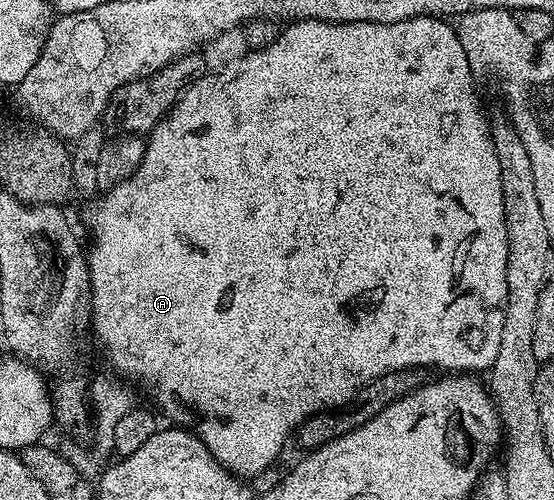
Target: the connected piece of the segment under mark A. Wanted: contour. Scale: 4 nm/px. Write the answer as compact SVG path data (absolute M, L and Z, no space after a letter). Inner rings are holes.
M425 16L425 17L423 17L423 18L407 18L407 19L406 19L406 20L402 20L402 21L401 21L401 22L391 22L391 23L390 23L390 24L378 24L378 23L377 23L377 22L323 22L323 21L322 21L322 20L314 20L314 19L313 19L313 18L302 18L302 19L299 19L299 20L292 20L292 21L289 21L289 22L288 22L288 23L287 23L287 25L285 25L285 26L288 26L288 27L286 27L286 28L285 28L285 26L284 26L284 27L283 27L283 29L281 29L281 30L280 30L280 31L279 31L279 33L278 33L278 34L277 34L277 36L276 36L276 39L275 39L275 40L274 40L274 44L270 44L270 45L269 45L269 46L267 46L267 47L266 47L266 48L262 48L262 49L261 49L261 50L249 50L249 51L248 51L248 54L247 54L247 55L246 55L246 56L242 56L242 60L234 60L234 64L230 64L230 65L229 65L229 66L227 66L227 67L226 67L226 68L222 68L222 69L221 69L221 70L217 70L217 71L215 71L215 72L208 72L208 73L205 73L205 75L204 75L204 77L202 77L202 78L198 78L198 79L196 79L196 83L195 83L195 84L194 84L194 85L193 85L193 86L190 86L190 87L188 87L188 89L187 89L187 90L185 90L185 91L184 91L184 93L183 93L183 94L181 94L181 96L180 96L180 101L179 101L179 102L177 102L177 103L176 103L176 105L175 105L175 106L173 106L173 107L172 107L172 109L171 109L171 110L169 110L169 111L168 111L168 113L167 113L167 114L165 114L165 115L164 115L164 117L163 117L163 118L161 118L161 120L160 120L160 122L159 122L159 124L157 124L157 126L155 126L155 128L154 128L154 129L152 129L152 130L151 130L151 131L150 131L150 133L149 133L149 134L148 134L148 135L147 135L147 138L146 138L146 145L145 145L145 147L144 147L144 155L143 155L143 156L142 156L142 162L141 162L141 164L140 164L140 167L139 167L139 168L138 168L138 169L136 169L136 171L134 171L134 172L133 172L133 173L132 173L132 175L130 175L130 176L129 176L129 177L128 177L128 178L127 178L127 179L126 179L126 180L122 180L122 181L121 181L121 182L120 182L120 183L118 183L118 185L116 185L116 186L112 186L112 187L111 187L111 188L109 188L109 189L108 189L108 190L105 190L105 191L103 191L103 193L101 193L101 194L100 194L100 195L99 195L99 197L97 197L97 198L96 198L96 199L95 199L95 202L94 202L94 203L96 203L96 207L94 207L94 208L93 208L93 210L92 210L92 215L90 215L90 216L89 216L89 218L88 218L88 226L89 226L89 228L90 228L90 229L92 229L92 238L93 238L93 240L94 240L94 241L96 241L96 243L94 243L94 244L93 244L93 246L92 246L92 247L90 247L90 248L89 248L89 247L87 247L87 250L86 250L86 257L87 257L87 259L88 259L88 271L89 271L89 272L90 272L90 284L91 284L91 285L92 285L92 288L91 288L91 291L90 291L90 334L91 334L91 337L92 337L92 334L93 334L93 336L94 336L94 337L96 337L96 342L97 342L97 344L98 344L98 345L100 345L100 346L101 346L101 348L102 348L102 349L104 349L104 354L105 354L105 356L106 356L106 357L108 357L108 358L109 358L109 360L110 360L110 361L112 361L112 366L113 366L113 368L112 368L112 367L111 367L111 369L112 369L112 370L113 370L113 371L115 371L115 373L116 373L116 374L117 374L117 375L120 375L120 376L126 376L126 375L124 375L124 374L129 374L129 376L130 376L130 377L132 377L132 378L133 378L133 379L132 379L132 378L130 378L130 377L128 377L128 378L129 378L129 379L131 379L131 381L132 381L132 382L133 382L133 383L136 383L136 382L141 382L141 384L142 384L142 385L144 385L144 386L145 386L145 388L146 388L146 389L148 389L148 390L149 390L149 392L150 392L150 393L152 393L152 398L153 398L153 400L154 400L154 401L156 401L156 402L157 402L157 404L158 404L158 405L160 405L160 406L161 406L161 408L162 408L162 409L164 409L164 410L165 410L165 412L166 412L166 413L168 413L168 414L169 414L169 416L170 416L170 417L172 417L172 418L173 418L173 420L174 420L174 421L176 421L176 422L173 422L173 423L176 423L176 424L180 424L180 423L183 423L183 422L180 422L180 421L182 421L182 420L183 420L183 418L184 418L184 402L185 402L185 404L186 404L186 405L188 405L188 406L189 406L189 408L190 408L190 409L192 409L192 410L193 410L193 412L194 412L194 413L196 413L196 414L197 414L197 416L198 416L198 417L200 417L200 418L204 418L204 419L202 419L202 420L201 420L201 422L200 422L200 423L198 423L198 424L197 424L197 426L194 426L194 430L195 430L195 433L197 433L197 434L199 434L199 436L200 436L200 439L201 439L201 440L202 440L202 444L206 444L206 448L207 448L207 449L208 449L208 451L210 451L210 453L211 453L211 454L212 454L212 455L213 455L213 456L214 456L214 460L218 460L218 464L222 464L222 465L223 465L223 466L224 466L224 467L226 467L226 468L227 468L227 469L228 469L228 470L229 470L229 472L231 472L231 473L232 473L232 474L236 474L236 475L238 475L238 477L240 477L240 478L242 478L242 479L245 479L245 480L252 480L252 477L254 477L254 476L255 476L255 474L260 474L260 473L262 473L262 472L263 472L263 470L268 470L268 469L270 469L270 468L271 468L271 466L272 466L272 465L274 465L274 464L275 464L275 462L276 462L276 457L278 457L278 456L279 456L279 454L280 454L280 453L282 453L282 452L283 452L283 450L284 450L284 441L286 441L286 440L287 440L287 438L288 438L288 437L290 437L290 436L291 436L291 434L292 434L292 437L293 437L293 434L294 434L294 431L295 431L295 430L296 430L296 429L297 429L297 428L299 428L299 427L300 427L300 426L301 426L301 424L302 424L302 423L304 423L304 422L305 422L305 420L307 420L307 418L311 418L311 417L312 417L312 415L314 415L314 414L323 414L323 413L325 413L325 412L335 412L335 411L337 411L337 410L339 410L339 409L341 409L341 408L343 408L343 407L345 407L345 406L347 406L347 405L348 405L348 403L349 403L349 402L351 402L351 401L352 401L352 399L353 399L353 398L355 398L355 396L356 396L356 394L357 394L357 393L358 393L358 391L360 391L360 390L361 390L361 388L363 388L363 386L365 386L365 385L366 385L366 384L370 384L370 383L371 383L371 382L373 382L373 380L375 380L375 378L381 378L381 377L382 377L382 376L386 376L386 375L387 375L387 374L389 374L389 373L390 373L390 372L394 372L394 371L395 371L395 370L411 370L411 369L413 369L413 368L425 368L425 367L424 367L424 366L433 366L433 368L434 368L434 369L436 369L436 372L480 372L480 371L476 371L476 370L484 370L484 372L488 372L488 371L491 371L491 368L492 368L492 365L493 365L493 364L494 364L494 360L495 360L495 359L496 359L496 357L497 357L497 356L498 356L498 344L499 344L499 343L500 343L500 337L501 337L501 336L502 336L502 320L503 320L503 319L504 319L504 309L505 309L505 308L506 308L506 296L507 296L507 295L508 295L508 289L507 289L507 288L506 288L506 256L507 256L507 255L508 255L508 237L507 237L507 236L506 236L506 220L505 220L505 219L504 219L504 201L503 201L503 200L502 200L502 172L498 172L498 156L497 156L497 155L496 155L496 153L495 153L495 152L494 152L494 144L493 144L493 143L492 143L492 131L491 131L491 129L490 129L490 118L489 118L489 115L487 115L487 116L486 116L486 115L484 115L484 110L483 110L483 108L482 108L482 107L480 107L480 98L479 98L479 96L478 96L478 95L476 95L476 85L478 85L478 82L477 82L477 79L476 79L476 78L475 78L475 77L474 77L474 75L473 75L473 73L472 73L472 69L471 69L471 68L470 68L470 60L466 60L466 52L465 52L465 51L464 51L464 49L463 49L463 48L462 48L462 44L461 44L461 43L460 43L460 38L459 38L459 36L458 36L458 35L457 35L457 34L456 34L456 32L455 32L455 29L453 29L453 27L452 27L452 26L451 26L451 25L449 25L449 26L447 26L447 24L446 24L446 23L444 23L444 22L447 22L447 21L445 21L445 19L444 19L444 18L443 18L443 17L440 17L440 16Z

